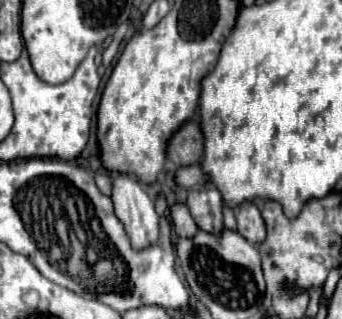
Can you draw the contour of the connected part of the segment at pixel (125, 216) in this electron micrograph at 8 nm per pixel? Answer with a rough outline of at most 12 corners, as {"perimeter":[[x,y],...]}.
{"perimeter":[[113,183],[115,215],[133,249],[159,239],[159,217],[143,185]]}

